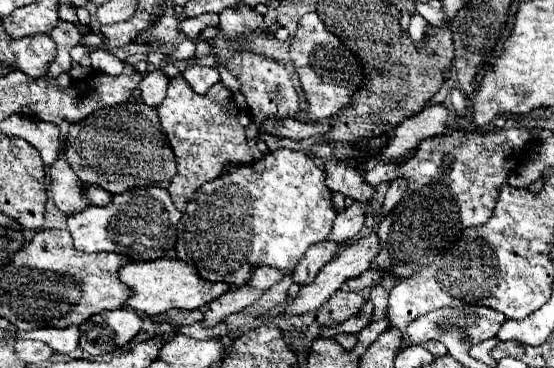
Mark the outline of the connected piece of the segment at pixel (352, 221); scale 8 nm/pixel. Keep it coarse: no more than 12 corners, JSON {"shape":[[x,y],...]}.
{"shape":[[372,206],[338,212],[326,240],[344,244],[362,230]]}

